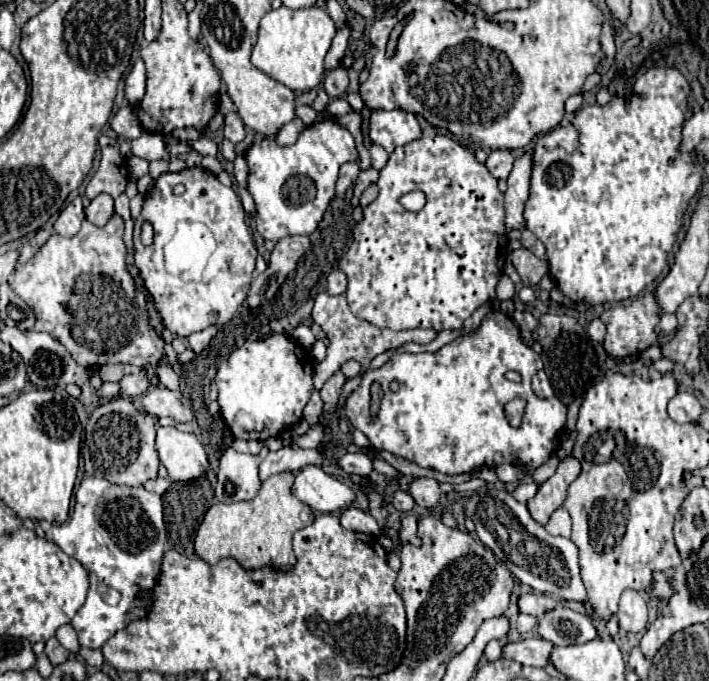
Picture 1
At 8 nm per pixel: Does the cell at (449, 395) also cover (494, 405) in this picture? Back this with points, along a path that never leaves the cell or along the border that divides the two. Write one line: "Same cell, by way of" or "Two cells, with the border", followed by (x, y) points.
Same cell, by way of (481, 399)

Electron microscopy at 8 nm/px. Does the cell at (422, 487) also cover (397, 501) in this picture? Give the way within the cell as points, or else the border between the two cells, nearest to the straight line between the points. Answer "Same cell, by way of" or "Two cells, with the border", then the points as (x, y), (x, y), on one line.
Two cells, with the border (408, 492), (410, 492), (410, 495), (412, 495), (412, 497), (414, 498), (416, 509)

